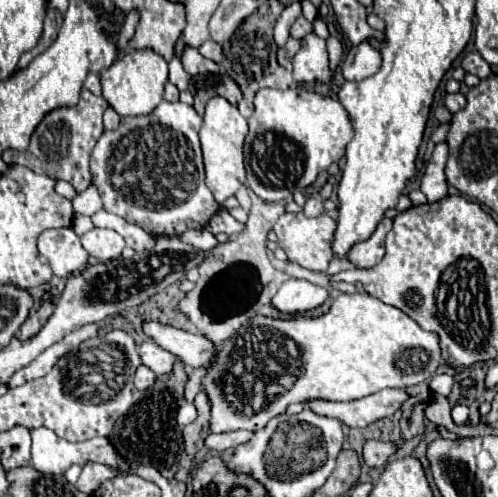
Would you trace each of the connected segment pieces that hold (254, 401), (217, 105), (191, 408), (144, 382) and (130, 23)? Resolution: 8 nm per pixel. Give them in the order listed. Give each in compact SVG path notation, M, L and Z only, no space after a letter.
M341 294L331 310L325 316L319 318L293 318L293 320L273 320L273 318L265 318L265 316L255 316L251 318L251 322L247 326L241 326L231 338L227 338L219 350L217 350L217 358L213 358L213 366L209 368L207 376L203 378L203 388L209 394L209 402L211 402L211 432L229 432L229 430L261 430L273 416L279 416L285 412L285 408L291 402L307 402L313 398L323 398L323 400L335 400L335 402L347 402L347 400L355 400L355 398L363 398L369 394L375 394L377 390L383 388L407 388L413 384L419 384L427 378L431 378L435 374L435 370L441 366L441 348L439 348L439 336L435 332L427 332L423 330L415 320L411 320L405 312L401 312L395 306L389 306L369 294Z
M211 98L205 108L199 138L205 158L205 176L207 176L205 182L219 204L223 204L229 196L235 196L235 192L245 182L245 164L243 164L245 136L247 136L247 120L239 114L237 106L231 106L225 98Z
M185 402L185 404L179 408L177 422L183 426L183 424L189 424L189 422L193 422L195 418L197 418L197 408L195 408L195 404L191 404L191 402Z
M141 364L141 366L137 368L137 372L135 372L135 386L137 386L139 390L147 390L153 382L155 382L153 370L149 370L147 366Z
M132 10L128 13L120 30L118 40L116 42L120 52L123 52L128 45L129 40L133 37L139 22L139 12Z

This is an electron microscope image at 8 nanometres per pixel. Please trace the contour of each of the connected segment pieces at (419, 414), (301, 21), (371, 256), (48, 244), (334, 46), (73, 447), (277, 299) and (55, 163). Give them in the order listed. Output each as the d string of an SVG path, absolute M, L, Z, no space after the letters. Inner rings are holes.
M421 402L421 404L415 404L409 410L403 410L401 420L399 420L403 438L413 438L417 434L423 434L423 414L425 414L425 408L427 408L427 404Z
M303 16L297 18L297 22L291 26L291 38L297 38L297 40L303 40L311 32L313 32L313 24L309 20L305 20Z
M383 218L377 226L377 230L373 232L373 236L365 242L359 242L357 246L353 246L353 250L349 252L349 260L353 264L357 264L359 268L371 268L375 264L381 262L381 258L385 256L385 236L391 230L393 220L391 218Z
M71 228L43 230L39 236L39 252L49 260L55 276L67 278L69 274L87 266L87 250L81 246L79 236Z
M330 36L327 40L327 52L329 52L329 62L331 62L331 70L335 72L337 66L341 64L344 56L344 47L335 36Z
M37 428L31 430L31 438L33 438L33 446L31 446L31 462L33 468L39 472L47 472L47 474L63 474L71 464L87 464L87 462L99 462L105 466L111 466L119 472L129 474L133 470L133 466L121 458L121 454L115 450L115 446L109 442L107 436L99 436L99 438L91 438L85 442L67 442L63 438L59 438L57 434L53 434L53 430L45 430L45 428Z
M291 278L273 296L271 306L283 314L303 314L319 308L327 300L327 290L307 280Z
M81 90L81 100L73 108L57 108L49 112L43 122L37 126L37 130L31 136L31 144L27 150L17 152L17 150L5 150L1 158L7 164L21 164L31 168L37 174L45 174L51 178L67 180L73 184L73 188L83 192L91 184L91 174L89 174L89 154L97 140L103 134L103 122L101 116L107 110L107 102L103 96L95 96L89 90ZM31 152L31 156L29 156Z

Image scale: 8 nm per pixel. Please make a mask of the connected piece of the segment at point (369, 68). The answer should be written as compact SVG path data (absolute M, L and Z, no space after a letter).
M363 40L359 46L351 46L345 62L343 62L343 76L345 80L365 80L381 68L381 52Z

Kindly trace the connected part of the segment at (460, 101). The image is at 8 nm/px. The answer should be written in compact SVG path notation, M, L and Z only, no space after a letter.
M457 92L457 94L447 94L447 98L445 98L445 106L447 106L453 114L459 112L459 110L463 110L465 104L467 104L467 98L465 98L461 92Z

